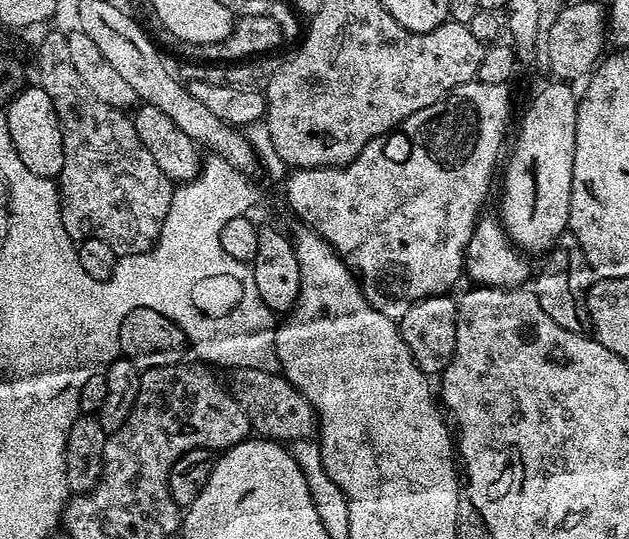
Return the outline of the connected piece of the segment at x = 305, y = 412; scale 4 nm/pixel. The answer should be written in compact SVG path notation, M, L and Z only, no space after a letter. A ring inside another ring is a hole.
M237 367L231 372L230 390L234 401L246 413L257 436L277 441L313 438L318 427L316 411L302 393L283 374L262 367Z

